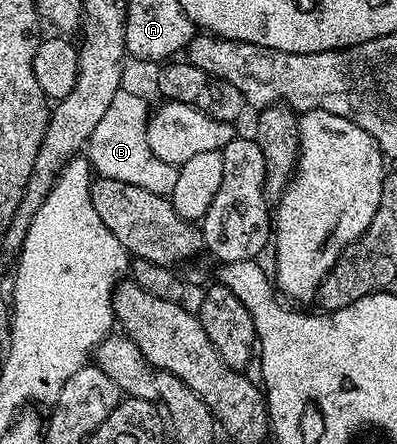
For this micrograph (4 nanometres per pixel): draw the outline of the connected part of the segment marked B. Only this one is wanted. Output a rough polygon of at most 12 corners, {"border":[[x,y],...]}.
{"border":[[122,89],[88,141],[95,175],[169,195],[149,148],[151,107]]}

